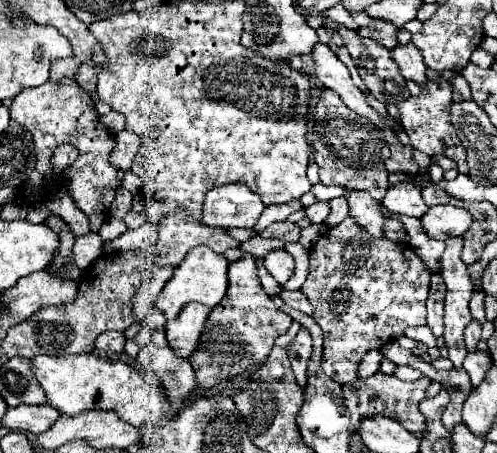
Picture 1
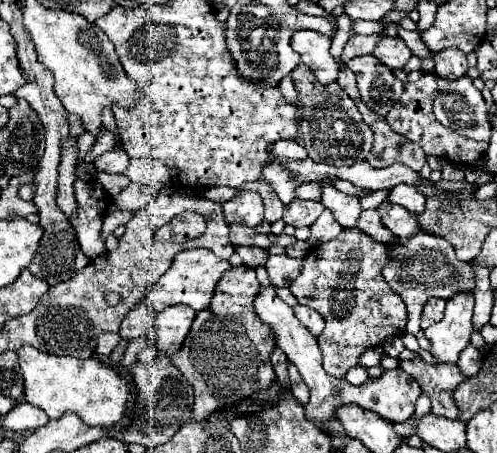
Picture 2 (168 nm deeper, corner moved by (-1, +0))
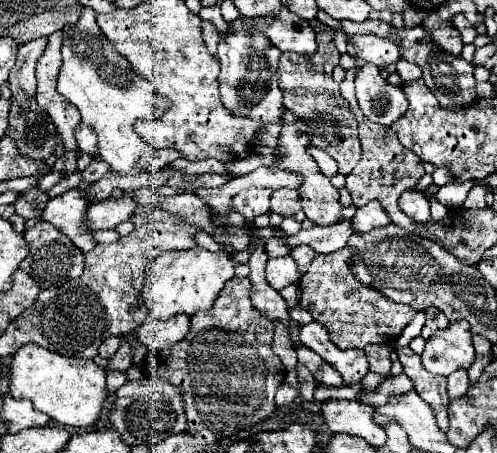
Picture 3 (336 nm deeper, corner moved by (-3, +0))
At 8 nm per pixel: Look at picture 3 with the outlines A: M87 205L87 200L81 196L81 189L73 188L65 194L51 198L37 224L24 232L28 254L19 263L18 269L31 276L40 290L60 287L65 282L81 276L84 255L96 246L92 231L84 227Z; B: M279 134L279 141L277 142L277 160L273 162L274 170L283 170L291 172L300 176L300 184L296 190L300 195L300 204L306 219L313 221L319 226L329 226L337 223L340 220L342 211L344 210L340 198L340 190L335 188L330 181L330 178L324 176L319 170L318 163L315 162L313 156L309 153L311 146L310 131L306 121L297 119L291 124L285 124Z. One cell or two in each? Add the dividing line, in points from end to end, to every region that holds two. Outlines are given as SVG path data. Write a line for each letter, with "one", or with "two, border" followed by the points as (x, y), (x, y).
A: two, border (39, 220), (46, 220), (57, 227), (84, 254)
B: one

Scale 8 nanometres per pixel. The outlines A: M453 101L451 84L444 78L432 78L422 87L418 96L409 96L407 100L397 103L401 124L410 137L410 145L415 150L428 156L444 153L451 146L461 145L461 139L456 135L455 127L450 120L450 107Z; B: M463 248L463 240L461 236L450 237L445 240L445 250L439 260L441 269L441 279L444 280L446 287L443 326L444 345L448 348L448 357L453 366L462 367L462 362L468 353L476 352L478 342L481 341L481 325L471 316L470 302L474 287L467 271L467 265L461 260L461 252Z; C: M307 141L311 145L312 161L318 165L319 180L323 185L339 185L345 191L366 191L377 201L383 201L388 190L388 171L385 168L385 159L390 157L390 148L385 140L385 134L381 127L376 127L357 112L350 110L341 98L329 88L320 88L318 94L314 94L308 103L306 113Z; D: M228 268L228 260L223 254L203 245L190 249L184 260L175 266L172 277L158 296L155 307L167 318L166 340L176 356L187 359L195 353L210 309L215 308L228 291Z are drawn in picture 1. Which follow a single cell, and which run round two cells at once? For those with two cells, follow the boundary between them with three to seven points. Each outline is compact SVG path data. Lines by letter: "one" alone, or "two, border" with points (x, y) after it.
A: one
B: two, border (472, 318), (463, 329), (464, 347), (469, 352)
C: one
D: two, border (211, 308), (203, 303), (189, 302), (174, 319), (167, 320)

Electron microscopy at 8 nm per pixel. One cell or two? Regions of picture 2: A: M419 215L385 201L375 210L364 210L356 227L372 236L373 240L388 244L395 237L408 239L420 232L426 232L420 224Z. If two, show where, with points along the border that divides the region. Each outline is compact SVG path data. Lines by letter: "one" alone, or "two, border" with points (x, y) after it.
A: two, border (378, 208), (382, 223), (395, 236)

